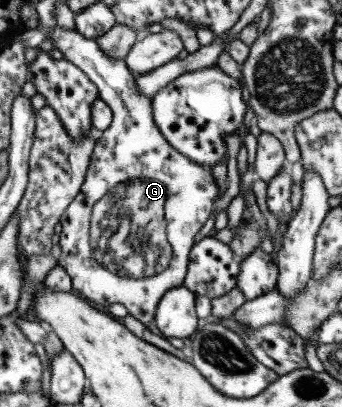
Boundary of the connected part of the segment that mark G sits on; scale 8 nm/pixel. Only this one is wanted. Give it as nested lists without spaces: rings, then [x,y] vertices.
[[[56,24],[54,30],[48,32],[46,38],[52,39],[54,48],[62,51],[64,59],[69,60],[86,73],[86,76],[98,87],[98,98],[103,100],[112,109],[113,113],[112,124],[104,131],[102,138],[95,142],[95,148],[81,190],[66,207],[61,218],[62,231],[59,234],[60,242],[58,242],[58,245],[62,248],[62,255],[58,258],[58,265],[66,268],[66,272],[70,275],[70,281],[72,281],[72,291],[74,293],[82,296],[88,302],[102,304],[104,308],[110,306],[110,304],[114,304],[114,302],[120,302],[120,304],[124,304],[129,314],[134,316],[136,320],[140,320],[142,324],[148,326],[154,320],[156,308],[162,296],[171,288],[176,288],[184,282],[187,274],[189,255],[191,249],[195,246],[196,234],[202,230],[202,226],[204,226],[204,223],[213,212],[214,201],[218,195],[218,184],[214,182],[210,168],[202,167],[198,163],[192,162],[192,160],[183,156],[166,141],[166,138],[161,134],[157,123],[154,121],[151,98],[142,95],[138,91],[138,87],[136,87],[136,78],[138,78],[138,75],[130,71],[124,59],[114,59],[114,57],[106,55],[100,48],[100,45],[98,45],[97,39],[86,38],[78,31],[66,30],[58,24]]]

